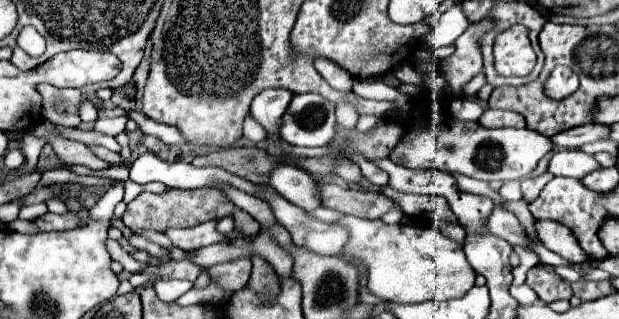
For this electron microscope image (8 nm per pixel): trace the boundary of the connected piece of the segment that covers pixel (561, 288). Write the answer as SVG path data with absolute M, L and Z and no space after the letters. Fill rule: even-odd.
M545 271L545 283L543 281L535 281L537 277L531 273L527 283L531 289L535 289L539 295L539 299L543 303L551 303L551 301L557 301L557 299L571 299L573 291L571 291L571 283L565 281L563 277L559 277L557 273L549 273ZM545 293L545 295L543 295Z

